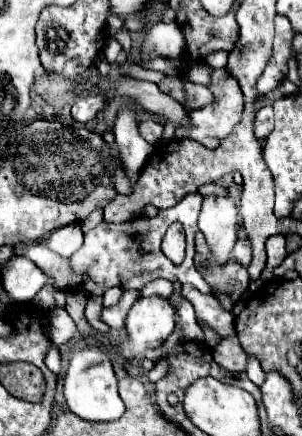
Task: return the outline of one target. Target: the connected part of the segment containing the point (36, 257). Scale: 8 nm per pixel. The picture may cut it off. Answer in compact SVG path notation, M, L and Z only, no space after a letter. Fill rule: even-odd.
M192 193L186 195L176 207L160 211L154 219L148 217L140 217L134 221L126 221L120 225L114 223L106 223L102 221L98 227L94 227L92 231L86 233L84 237L84 245L80 251L76 251L66 263L60 255L54 255L52 251L48 251L42 243L30 245L24 251L24 257L28 257L30 261L34 261L44 273L50 273L58 287L62 291L76 291L82 289L82 292L89 296L102 296L106 290L112 287L120 287L120 289L142 289L148 281L164 277L170 281L180 281L180 283L192 283L198 291L202 293L212 293L210 285L204 281L204 277L198 273L198 269L194 267L194 235L198 231L198 215L202 209L202 195L200 193ZM174 221L180 221L184 225L186 231L186 261L182 265L174 265L162 251L160 251L160 243L163 237Z

